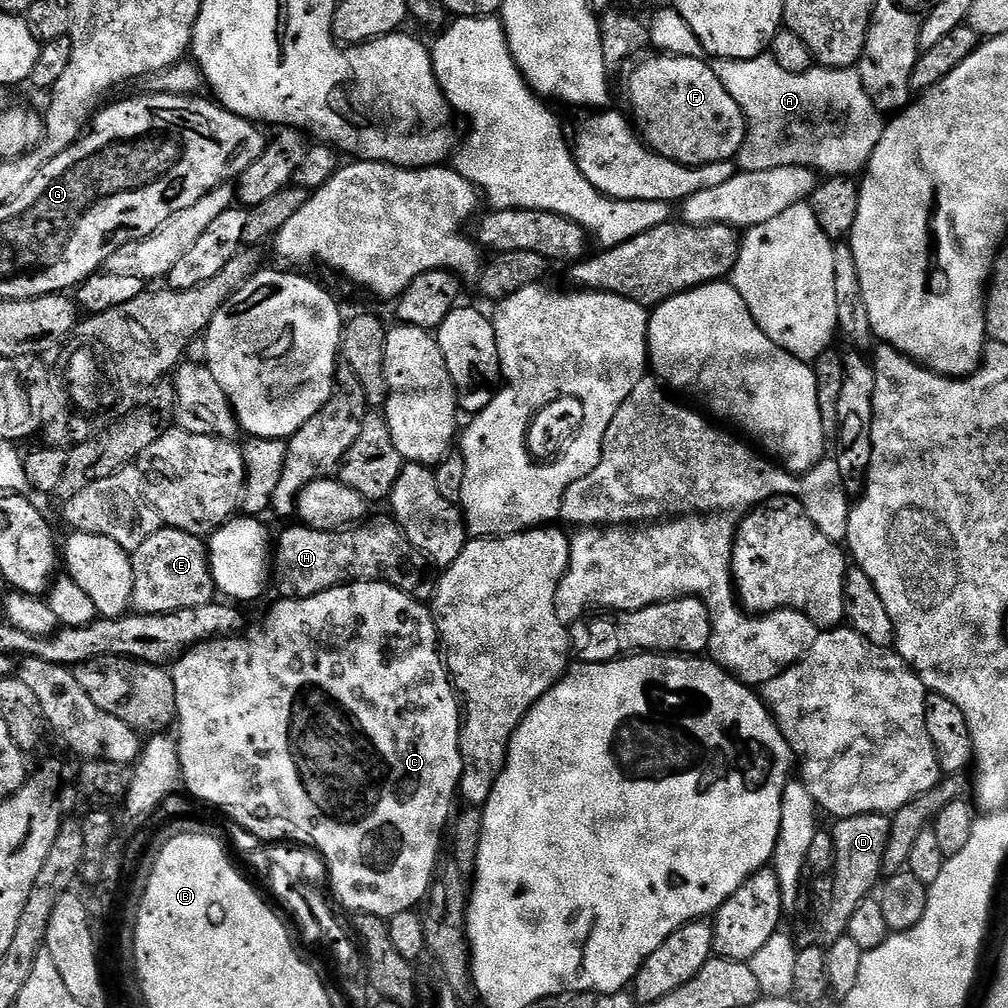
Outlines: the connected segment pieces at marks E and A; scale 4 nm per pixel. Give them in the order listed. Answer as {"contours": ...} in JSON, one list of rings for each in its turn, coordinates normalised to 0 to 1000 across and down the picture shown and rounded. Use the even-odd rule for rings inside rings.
{"contours":[[[[162,522],[130,549],[133,565],[131,603],[139,609],[176,607],[192,601],[204,601],[215,594],[216,584],[210,572],[206,541],[192,530]]],[[[765,54],[749,56],[747,60],[707,59],[705,64],[716,85],[720,85],[728,101],[732,101],[738,110],[738,118],[742,121],[738,144],[729,157],[733,170],[751,171],[794,165],[822,176],[845,175],[860,168],[867,145],[871,145],[877,132],[879,119],[867,101],[863,101],[863,93],[859,93],[859,85],[855,85],[855,77],[849,67],[807,65],[797,73],[784,73],[784,69],[776,69],[776,65],[772,65]]]]}

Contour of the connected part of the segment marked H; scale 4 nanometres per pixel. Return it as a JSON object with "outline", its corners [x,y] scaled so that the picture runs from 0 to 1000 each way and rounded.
{"outline":[[[377,512],[374,516],[365,514],[350,523],[337,524],[334,528],[320,528],[305,522],[284,525],[279,530],[278,537],[275,540],[273,537],[272,540],[272,575],[273,578],[274,575],[278,578],[277,590],[282,593],[311,591],[334,583],[336,579],[347,579],[350,575],[378,575],[407,589],[412,595],[428,596],[433,590],[435,578],[430,561],[420,548],[416,548],[410,542],[407,534],[403,534],[403,530],[394,522],[392,515],[382,512]]]}

